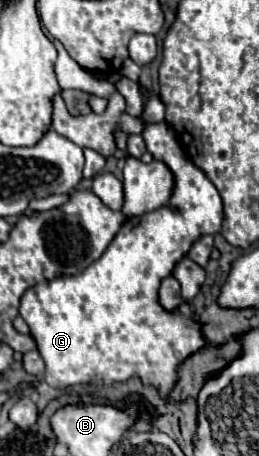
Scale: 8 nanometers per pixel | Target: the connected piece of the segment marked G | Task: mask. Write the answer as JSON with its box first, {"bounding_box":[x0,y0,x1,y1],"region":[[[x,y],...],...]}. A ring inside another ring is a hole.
{"bounding_box":[20,121,224,395],"region":[[[166,121],[158,125],[146,125],[142,137],[154,159],[162,159],[174,173],[176,187],[170,199],[170,205],[174,209],[162,207],[140,217],[126,219],[122,229],[98,261],[90,263],[78,275],[66,275],[56,277],[54,281],[38,283],[36,287],[28,289],[20,301],[20,315],[28,323],[30,335],[34,337],[38,351],[46,363],[46,383],[56,389],[64,389],[72,383],[126,381],[128,377],[138,375],[144,383],[160,387],[160,393],[164,395],[176,383],[178,365],[204,345],[200,325],[192,321],[190,307],[182,303],[178,313],[162,309],[158,303],[158,287],[160,281],[168,277],[174,271],[176,263],[190,251],[194,239],[206,233],[220,233],[224,219],[222,199],[206,173],[202,173],[202,169],[198,169],[180,149],[180,143]]]}

